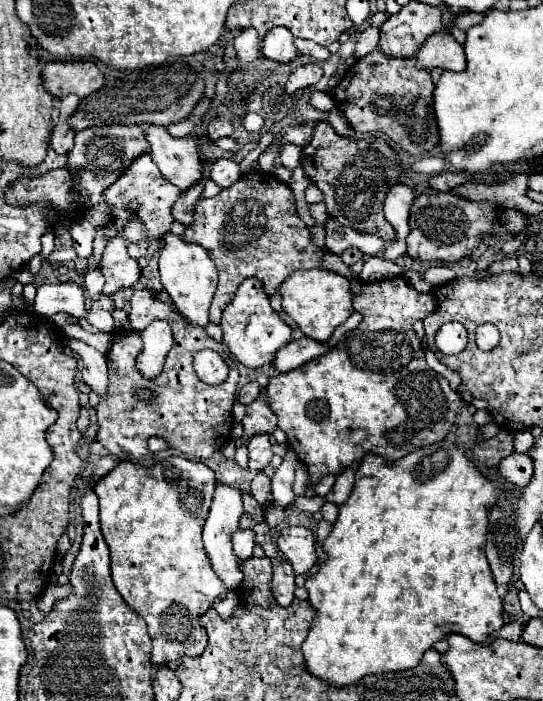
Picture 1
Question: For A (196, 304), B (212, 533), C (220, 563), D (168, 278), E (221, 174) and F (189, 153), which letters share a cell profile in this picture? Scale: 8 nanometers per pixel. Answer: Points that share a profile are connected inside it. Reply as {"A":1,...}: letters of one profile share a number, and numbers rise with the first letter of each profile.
{"A":1,"B":2,"C":2,"D":1,"E":3,"F":4}

